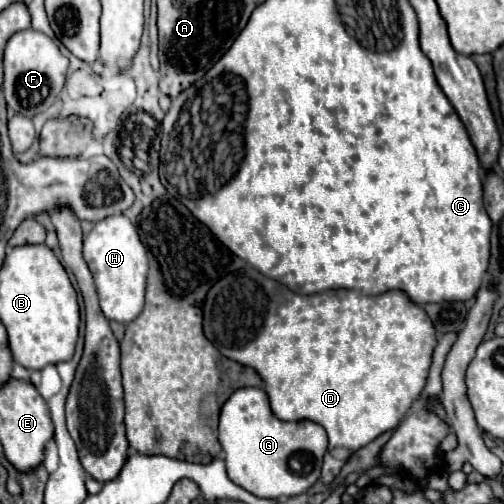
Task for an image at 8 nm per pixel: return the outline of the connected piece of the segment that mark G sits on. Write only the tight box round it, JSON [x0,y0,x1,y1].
[220,388,328,498]

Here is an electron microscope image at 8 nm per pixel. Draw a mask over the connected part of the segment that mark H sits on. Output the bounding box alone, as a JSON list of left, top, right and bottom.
[84,214,148,324]

